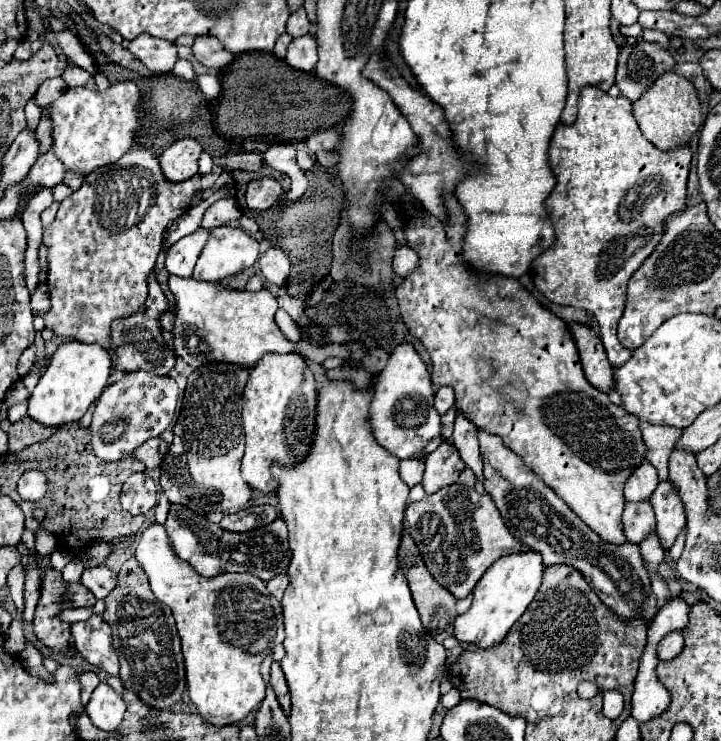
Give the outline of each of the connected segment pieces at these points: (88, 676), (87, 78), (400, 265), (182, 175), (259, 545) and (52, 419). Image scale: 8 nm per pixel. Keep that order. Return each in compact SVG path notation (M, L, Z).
M84 671L84 673L80 673L80 683L82 683L82 699L84 699L84 705L86 705L88 699L90 699L90 693L100 683L100 677L94 671Z
M70 67L70 69L66 69L64 73L62 73L62 77L64 77L64 81L66 81L66 85L68 87L86 87L90 81L92 81L92 73L88 73L86 69L82 69L82 67Z
M398 243L398 249L394 253L394 271L402 277L410 275L412 271L416 271L420 267L420 259L418 259L418 253L414 249L410 249L408 245L400 245Z
M182 139L172 143L160 155L160 167L168 181L184 181L198 173L198 157L202 153L202 145L194 139Z
M172 503L164 529L178 557L188 561L204 577L212 577L224 571L236 571L236 573L252 573L260 577L262 581L268 581L278 573L286 573L286 567L288 567L286 535L288 533L280 517L266 527L260 527L248 533L232 533L232 531L224 531L216 523L206 521L204 515L198 515L184 505Z
M66 341L52 355L44 375L32 391L28 401L28 415L50 427L60 427L72 421L78 421L88 407L100 397L110 377L110 357L108 351L100 345L88 345L82 341Z

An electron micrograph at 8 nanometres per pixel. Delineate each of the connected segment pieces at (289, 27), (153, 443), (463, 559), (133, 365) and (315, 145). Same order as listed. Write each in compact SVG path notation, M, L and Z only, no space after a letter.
M304 7L296 9L294 13L290 13L290 19L288 19L288 23L286 23L286 33L288 33L288 35L292 35L292 37L302 37L302 35L308 35L310 29L312 29L312 23L308 21Z
M156 437L156 439L150 439L148 443L140 445L132 455L136 459L140 459L146 465L146 469L150 471L150 469L156 469L160 465L160 457L164 455L164 445L166 443Z
M458 483L438 489L422 501L410 503L406 509L406 521L424 565L456 599L464 599L498 557L522 551L522 543L510 535L492 497L488 493L480 495L476 489L468 491Z
M152 273L150 279L150 303L158 305L158 307L146 307L144 313L136 313L128 319L116 319L116 323L112 323L112 337L110 341L114 343L114 351L112 351L112 363L116 365L116 369L120 371L136 371L136 369L144 369L144 371L154 371L158 375L168 375L168 371L174 367L176 355L174 351L166 345L166 341L160 335L160 315L168 309L166 297L156 281L156 275Z
M332 129L332 131L320 131L312 137L306 139L306 147L308 151L314 155L318 151L330 151L338 141L338 129Z

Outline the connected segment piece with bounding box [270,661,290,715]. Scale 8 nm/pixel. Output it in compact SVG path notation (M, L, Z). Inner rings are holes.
M272 663L272 671L270 671L270 681L272 681L272 687L276 691L276 697L282 705L282 711L288 715L290 713L290 691L288 691L288 683L286 683L286 677L284 677L284 671L280 667L280 663Z

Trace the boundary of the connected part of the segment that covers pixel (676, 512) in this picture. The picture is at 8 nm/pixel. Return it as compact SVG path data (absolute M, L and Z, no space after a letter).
M664 479L658 483L658 489L654 491L650 503L656 513L656 531L658 531L660 543L664 549L670 549L676 535L686 525L684 503L680 501L678 491L670 479Z

